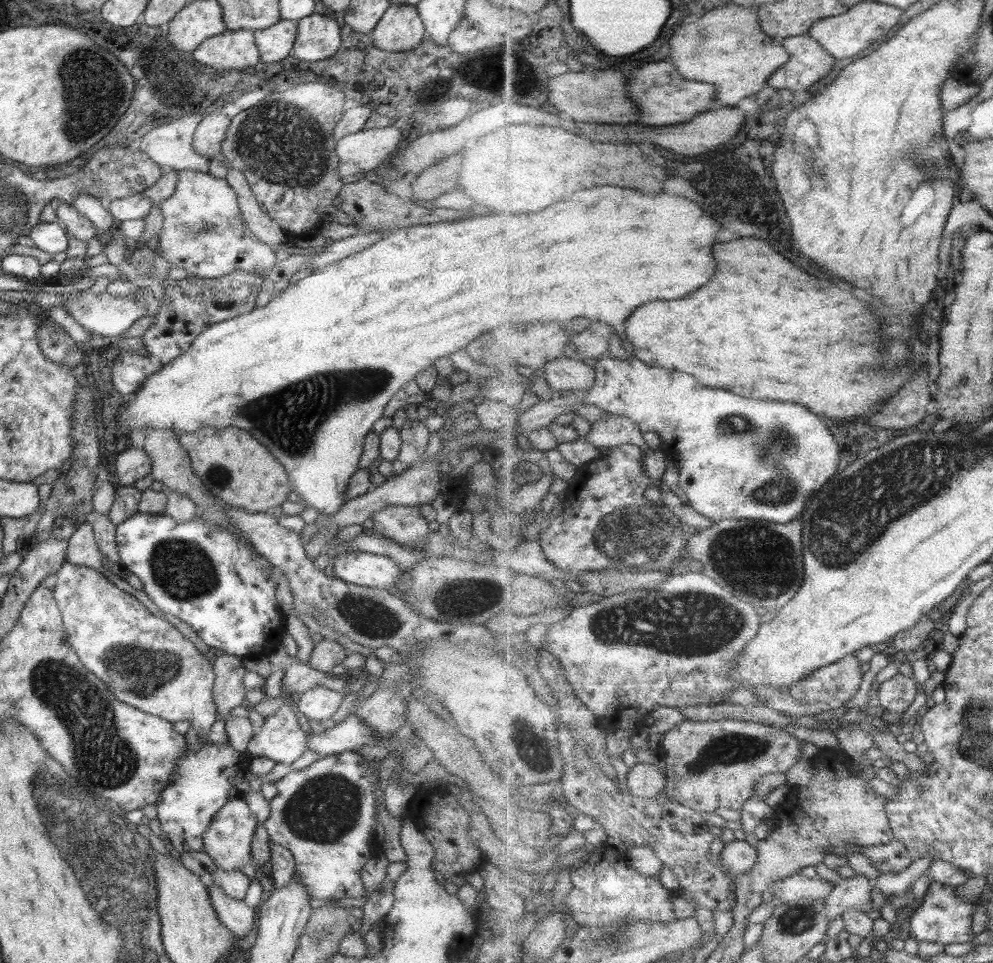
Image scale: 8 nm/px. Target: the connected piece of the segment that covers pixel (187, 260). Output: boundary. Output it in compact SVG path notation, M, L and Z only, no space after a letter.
M193 170L177 171L173 194L158 205L164 221L158 234L159 249L153 252L169 262L171 267L183 268L192 276L202 279L222 277L233 271L245 271L255 276L266 274L277 261L273 247L258 241L249 229L241 224L235 197L235 192L225 179Z

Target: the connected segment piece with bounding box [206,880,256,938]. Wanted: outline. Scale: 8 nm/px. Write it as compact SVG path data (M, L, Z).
M206 881L209 902L217 920L228 928L233 936L243 938L253 926L255 909L248 907L243 901L227 896L218 884Z

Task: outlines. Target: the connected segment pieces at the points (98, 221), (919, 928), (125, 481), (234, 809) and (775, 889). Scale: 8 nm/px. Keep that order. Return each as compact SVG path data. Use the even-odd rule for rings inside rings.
M88 194L74 196L74 201L69 202L71 206L84 216L95 228L96 236L104 241L111 233L116 230L116 222L108 213L99 198L93 198Z
M936 882L929 884L925 892L924 901L910 918L910 930L916 942L931 942L934 945L957 944L957 942L971 942L976 934L971 930L972 914L975 914L975 902L964 902L960 897L958 887L944 886Z
M131 447L125 449L119 456L113 458L115 472L119 487L132 485L135 480L143 479L150 475L151 459L141 448Z
M240 794L234 798L229 798L213 815L207 830L202 834L201 850L215 863L216 868L220 868L223 872L232 872L232 870L238 870L239 866L252 864L251 837L258 824L259 822Z
M799 873L773 882L768 893L773 896L773 899L780 898L783 903L801 900L802 898L821 900L827 898L834 887L827 881L823 882L823 879L810 879Z

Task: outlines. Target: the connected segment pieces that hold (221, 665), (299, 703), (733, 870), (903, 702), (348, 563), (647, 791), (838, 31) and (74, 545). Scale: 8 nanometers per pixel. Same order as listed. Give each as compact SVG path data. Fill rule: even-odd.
M222 653L212 664L214 683L212 697L216 710L224 714L237 708L246 689L242 685L242 657Z
M315 686L295 697L295 710L309 720L327 720L343 700L345 693L335 692L321 686Z
M735 839L724 844L720 860L730 875L742 875L750 871L757 862L758 850L749 842Z
M899 672L879 685L876 696L887 711L904 713L913 704L919 690L920 686L914 678Z
M359 550L337 553L330 560L333 576L357 586L387 590L389 584L401 586L401 570L386 556Z
M636 764L627 772L627 790L633 796L652 799L666 790L666 773L653 764Z
M864 1L851 8L845 14L837 17L828 17L817 21L809 35L811 35L823 48L826 48L834 59L851 58L859 52L865 52L877 40L885 38L901 20L903 10L890 6L888 3Z
M89 523L80 524L75 533L69 536L64 560L72 565L88 566L102 572L101 558L103 556L95 545L92 525Z

